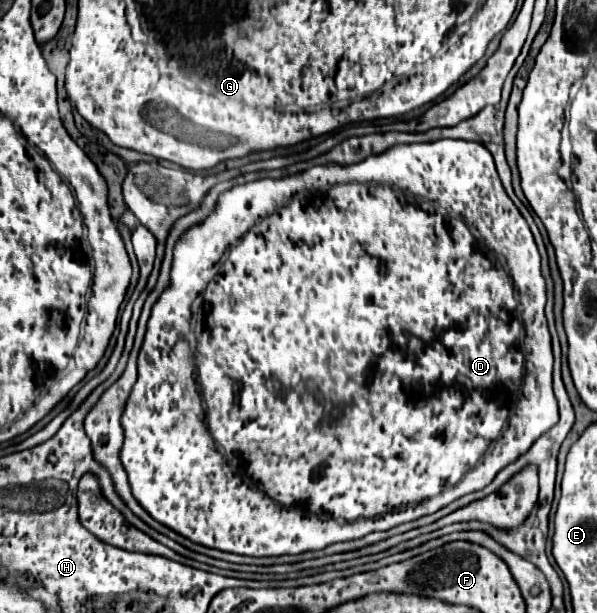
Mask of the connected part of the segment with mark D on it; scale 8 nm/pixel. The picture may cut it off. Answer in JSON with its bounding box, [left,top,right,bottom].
[120,140,558,556]

